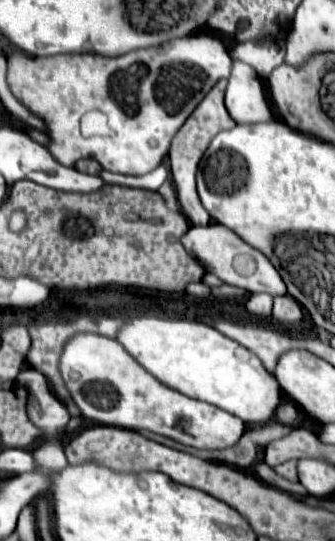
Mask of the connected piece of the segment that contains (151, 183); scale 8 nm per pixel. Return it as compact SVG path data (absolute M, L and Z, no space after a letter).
M159 166L153 172L143 174L143 176L123 176L123 174L113 174L113 172L103 170L101 178L107 184L131 186L131 188L143 188L143 190L159 190L159 186L167 180L167 170L165 170L165 166Z

